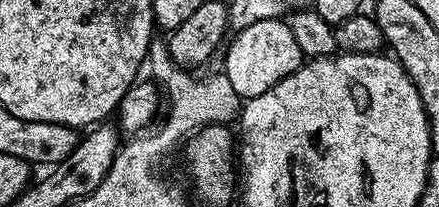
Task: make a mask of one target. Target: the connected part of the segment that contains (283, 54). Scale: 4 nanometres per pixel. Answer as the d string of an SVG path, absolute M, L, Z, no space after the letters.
M282 18L260 20L248 28L237 31L234 39L225 47L226 70L224 77L232 88L236 88L238 97L249 100L268 92L280 80L284 80L292 72L299 70L304 64L304 55L300 44L296 44L296 36L292 36L289 21Z

